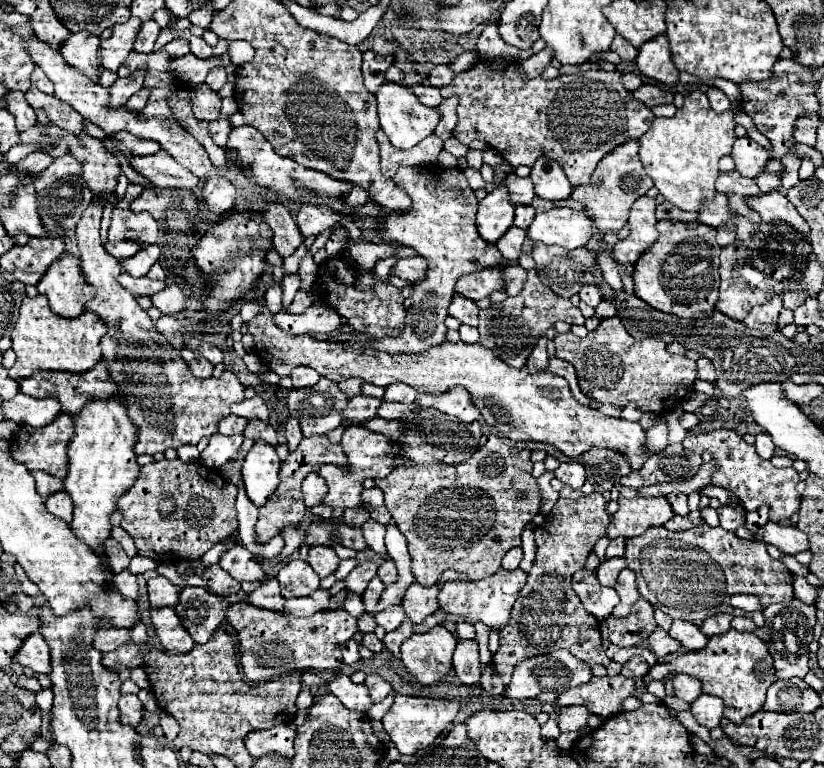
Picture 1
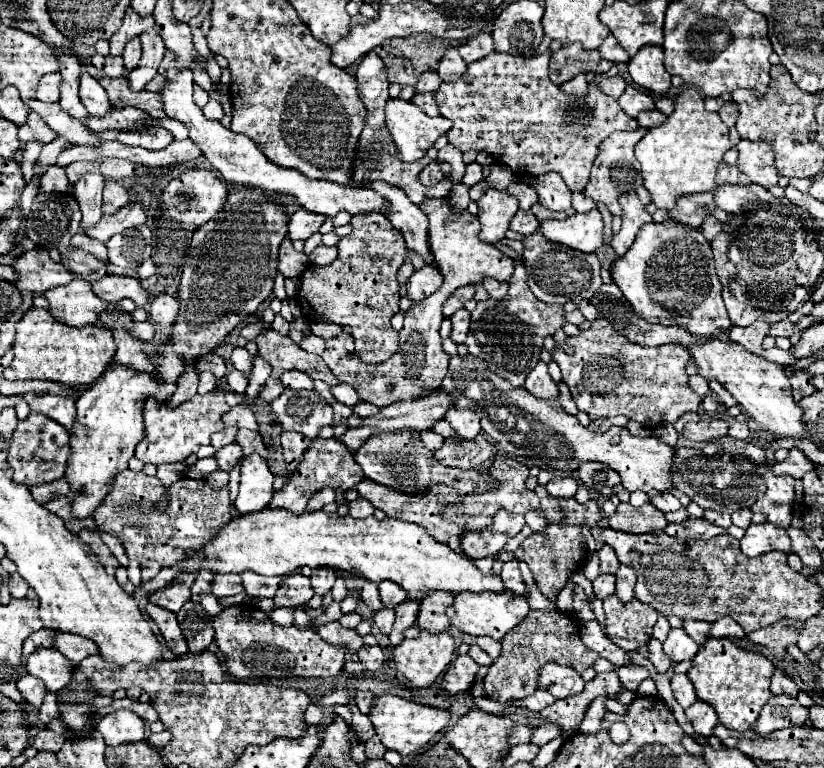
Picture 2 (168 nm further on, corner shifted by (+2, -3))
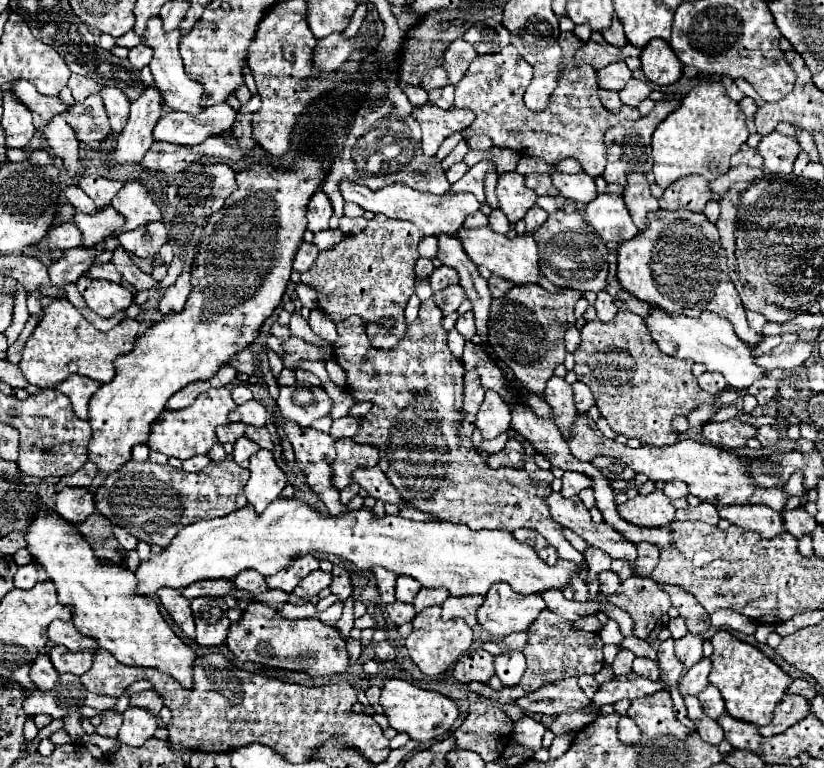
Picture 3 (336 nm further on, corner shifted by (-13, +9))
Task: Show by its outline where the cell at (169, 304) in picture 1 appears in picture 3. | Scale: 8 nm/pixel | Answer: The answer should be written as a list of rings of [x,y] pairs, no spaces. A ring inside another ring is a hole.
[[[181,273],[177,277],[177,283],[173,287],[169,287],[165,291],[165,295],[161,297],[161,303],[159,303],[159,311],[163,315],[169,315],[169,313],[179,313],[187,301],[191,293],[191,279],[189,279],[189,273]]]

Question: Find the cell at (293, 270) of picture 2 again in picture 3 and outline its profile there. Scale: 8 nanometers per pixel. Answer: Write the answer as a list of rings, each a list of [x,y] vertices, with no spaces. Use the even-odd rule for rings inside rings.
[[[301,243],[295,255],[295,261],[293,261],[293,269],[299,273],[307,271],[313,265],[313,261],[317,259],[317,255],[319,255],[319,249],[313,243]]]

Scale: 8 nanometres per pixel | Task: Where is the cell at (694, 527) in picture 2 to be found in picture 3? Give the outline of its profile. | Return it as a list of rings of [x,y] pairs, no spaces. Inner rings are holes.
[[[701,503],[698,506],[688,506],[686,509],[676,511],[676,520],[679,521],[705,521],[709,525],[717,525],[719,523],[719,513],[717,507],[711,503]]]

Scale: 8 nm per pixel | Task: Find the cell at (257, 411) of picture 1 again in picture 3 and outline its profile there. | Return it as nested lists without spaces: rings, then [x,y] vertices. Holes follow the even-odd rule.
[[[249,401],[245,405],[239,405],[231,411],[229,421],[231,423],[245,423],[245,425],[253,425],[253,427],[263,427],[267,419],[267,411],[259,401]]]

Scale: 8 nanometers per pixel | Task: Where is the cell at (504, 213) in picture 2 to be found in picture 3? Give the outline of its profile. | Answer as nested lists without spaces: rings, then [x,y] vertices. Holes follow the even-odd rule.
[[[505,173],[497,179],[497,199],[501,203],[501,211],[507,215],[509,223],[517,223],[525,217],[531,205],[535,205],[535,191],[525,187],[525,177],[519,173]]]

